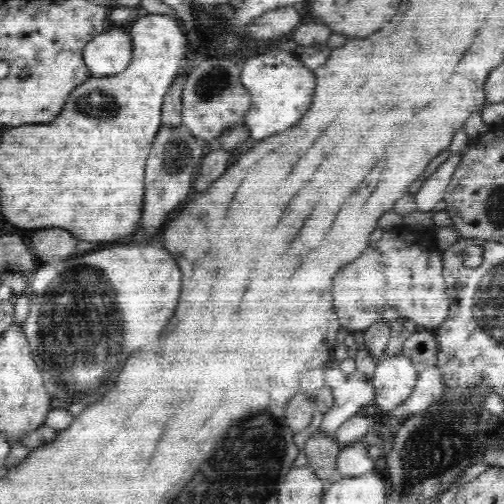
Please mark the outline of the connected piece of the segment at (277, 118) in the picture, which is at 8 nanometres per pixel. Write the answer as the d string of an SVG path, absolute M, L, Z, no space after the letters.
M279 48L246 60L241 70L241 81L251 94L250 110L244 116L244 122L252 140L264 140L292 128L310 108L316 88L314 72L294 58L292 52L287 53Z

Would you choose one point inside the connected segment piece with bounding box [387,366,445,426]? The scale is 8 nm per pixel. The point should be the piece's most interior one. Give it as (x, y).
(430, 384)

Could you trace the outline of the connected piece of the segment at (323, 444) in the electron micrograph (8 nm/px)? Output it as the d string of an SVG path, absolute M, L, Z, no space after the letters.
M314 432L306 441L304 448L306 465L326 484L336 482L344 478L336 466L336 459L341 449L342 447L331 437Z

